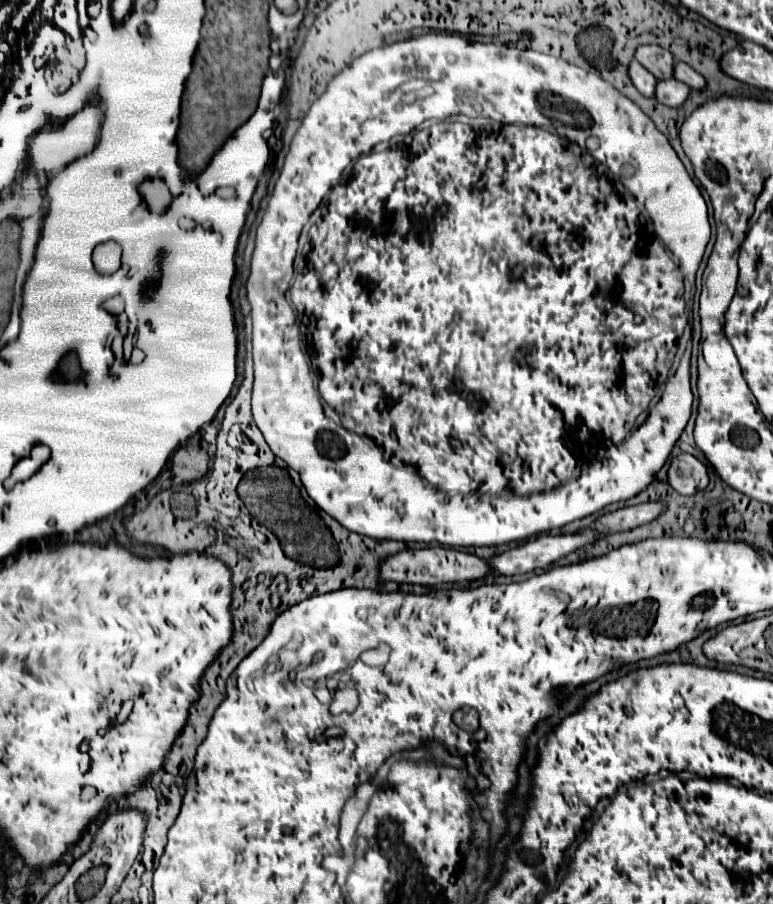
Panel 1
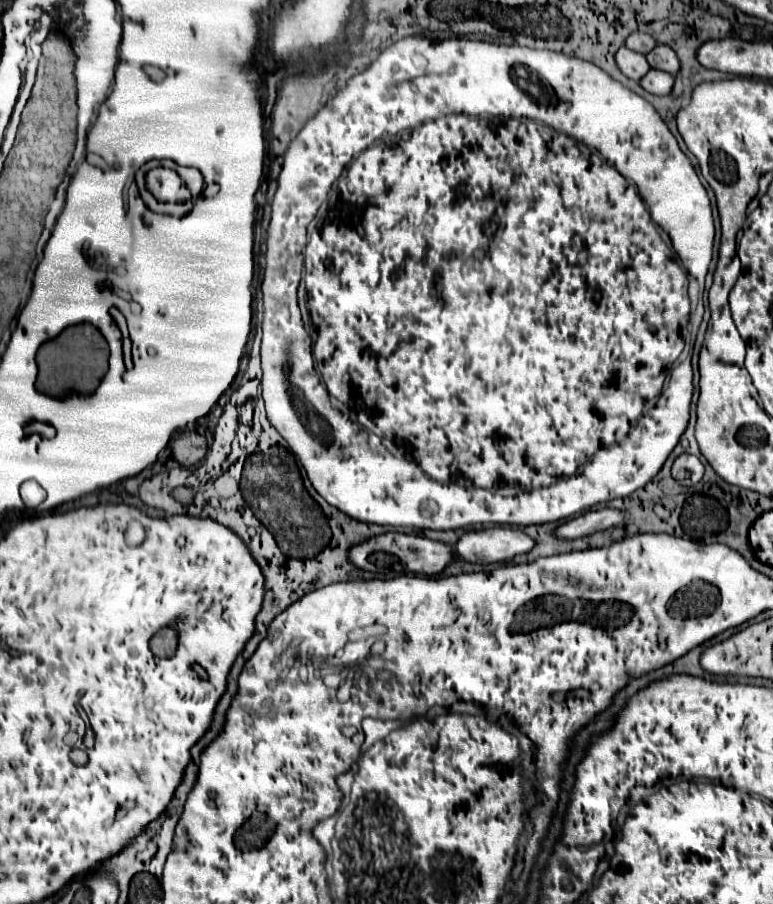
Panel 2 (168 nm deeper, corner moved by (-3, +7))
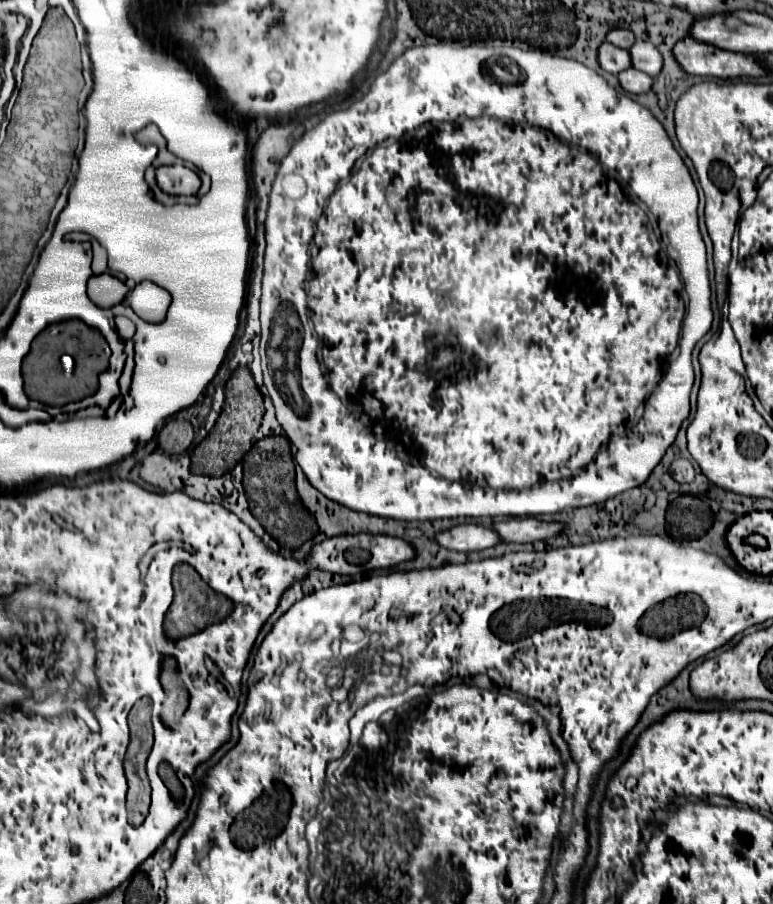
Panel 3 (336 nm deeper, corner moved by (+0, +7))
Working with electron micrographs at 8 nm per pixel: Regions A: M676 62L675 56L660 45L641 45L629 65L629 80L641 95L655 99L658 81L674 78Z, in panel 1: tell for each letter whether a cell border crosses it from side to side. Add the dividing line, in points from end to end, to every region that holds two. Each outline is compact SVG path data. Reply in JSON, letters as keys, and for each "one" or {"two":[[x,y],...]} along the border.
{"A":{"two":[[634,60],[637,60],[658,80]]}}

